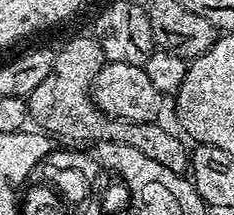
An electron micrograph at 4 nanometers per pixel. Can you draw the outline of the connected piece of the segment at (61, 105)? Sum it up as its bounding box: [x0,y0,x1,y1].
[27,34,189,176]

